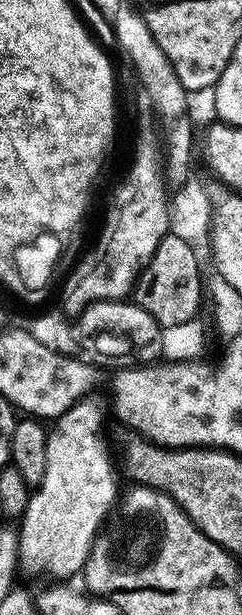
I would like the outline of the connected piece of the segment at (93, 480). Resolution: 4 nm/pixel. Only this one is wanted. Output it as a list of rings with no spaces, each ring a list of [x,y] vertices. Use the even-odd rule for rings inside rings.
[[[92,400],[77,401],[74,407],[67,409],[61,417],[55,418],[48,429],[46,475],[42,483],[35,486],[30,503],[18,525],[19,568],[23,572],[25,569],[32,577],[38,576],[39,573],[52,577],[48,579],[68,579],[64,577],[72,577],[75,573],[77,576],[84,568],[92,544],[96,542],[97,533],[100,532],[109,514],[113,512],[118,500],[117,470],[114,468],[113,458],[112,461],[108,458],[108,449],[104,446],[104,439],[100,435],[100,427],[104,423],[104,409],[98,402]]]

